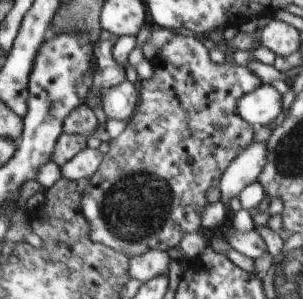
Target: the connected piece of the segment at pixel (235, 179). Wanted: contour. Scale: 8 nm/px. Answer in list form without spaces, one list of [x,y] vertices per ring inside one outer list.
[[[252,141],[250,145],[246,145],[246,149],[242,149],[236,156],[236,159],[228,166],[228,169],[222,173],[220,177],[220,202],[227,207],[230,199],[236,197],[244,187],[257,181],[266,165],[266,142],[264,141]]]

